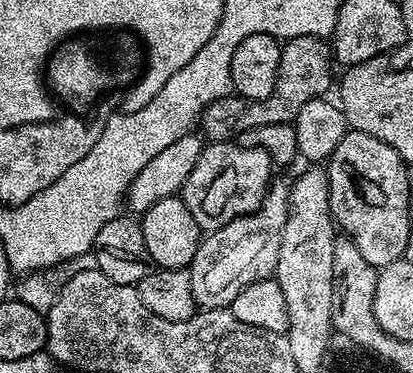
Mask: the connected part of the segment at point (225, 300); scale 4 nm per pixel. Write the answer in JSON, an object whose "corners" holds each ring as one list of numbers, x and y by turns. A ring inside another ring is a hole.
{"corners":[[270,181,269,190,254,214,245,214,241,218,231,220,231,224,223,224,223,228,206,233,202,237,199,248,187,268,191,276,191,296,195,296,201,310,224,310,235,300,235,296,239,296,239,292,243,292,243,288,247,288,247,284,274,277,276,262,279,260,281,233,288,218,290,194,290,183,277,181]]}

